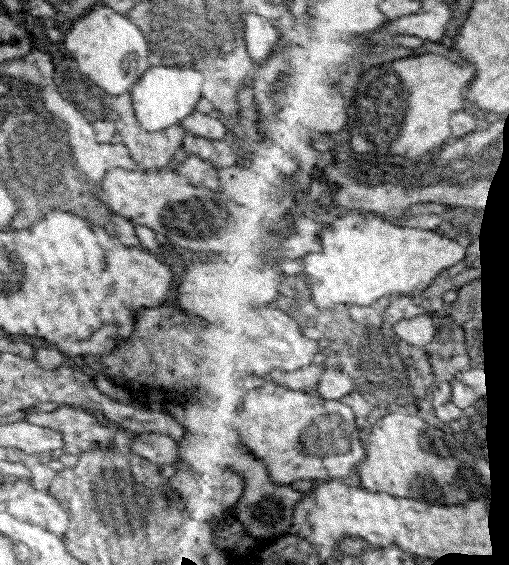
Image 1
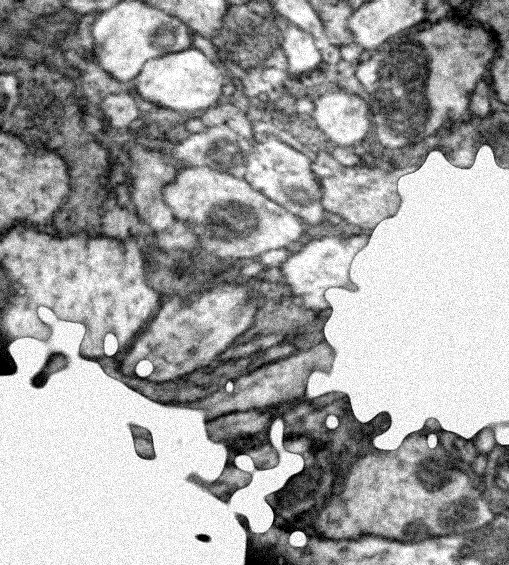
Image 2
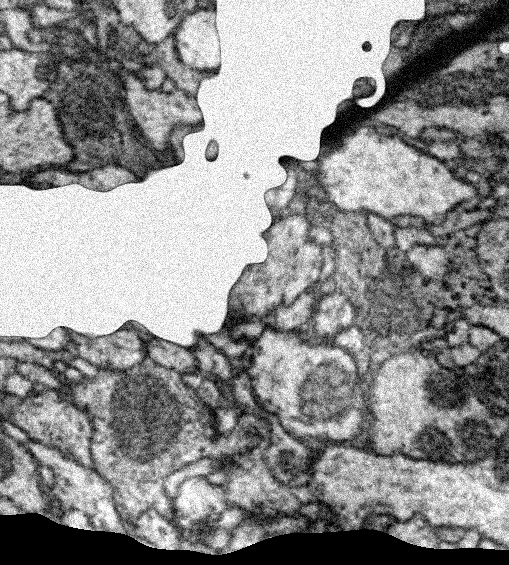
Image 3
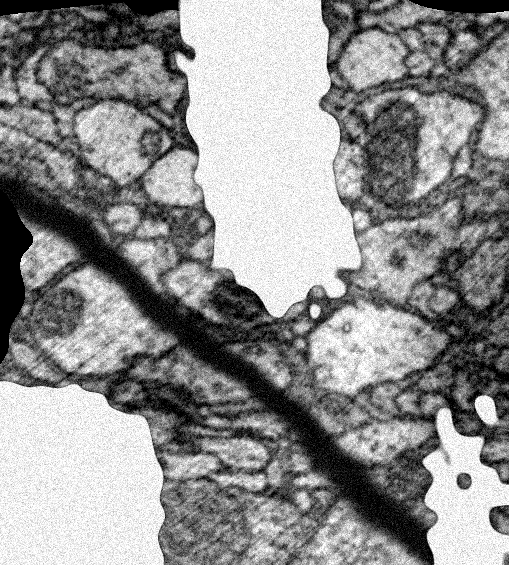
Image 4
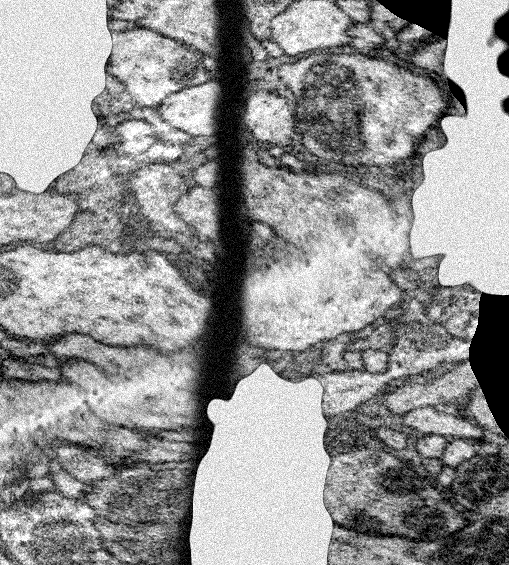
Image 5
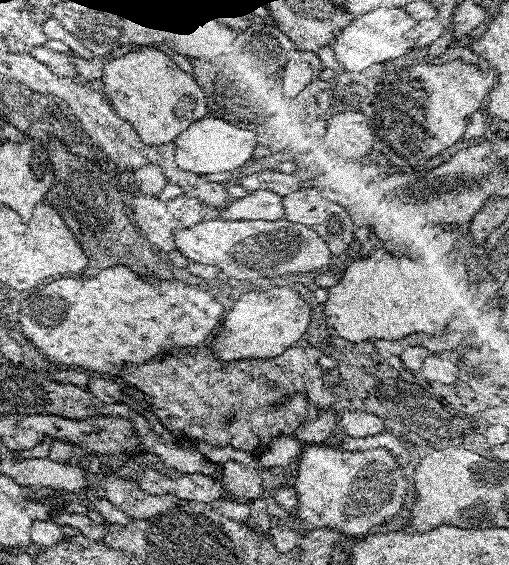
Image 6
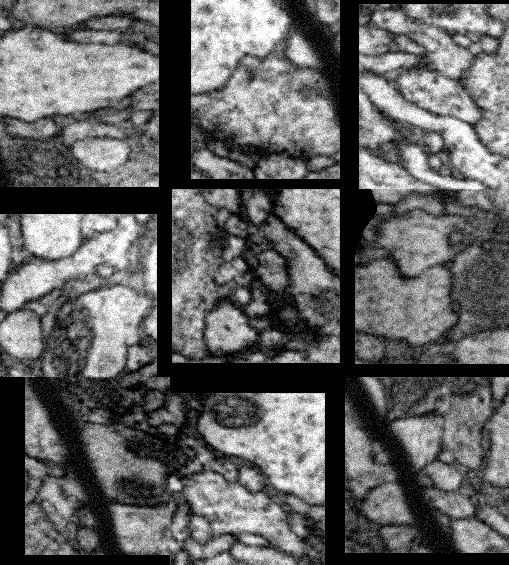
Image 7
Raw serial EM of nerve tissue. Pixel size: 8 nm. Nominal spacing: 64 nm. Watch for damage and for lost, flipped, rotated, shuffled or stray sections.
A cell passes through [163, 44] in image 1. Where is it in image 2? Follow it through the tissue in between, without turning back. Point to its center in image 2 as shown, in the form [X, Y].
[252, 53]

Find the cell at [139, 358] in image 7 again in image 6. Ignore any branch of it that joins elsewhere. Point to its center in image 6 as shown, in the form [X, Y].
[475, 129]

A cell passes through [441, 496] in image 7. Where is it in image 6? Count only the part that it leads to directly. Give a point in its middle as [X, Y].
[266, 180]

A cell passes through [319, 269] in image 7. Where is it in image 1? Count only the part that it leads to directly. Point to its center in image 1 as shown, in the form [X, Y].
[270, 510]

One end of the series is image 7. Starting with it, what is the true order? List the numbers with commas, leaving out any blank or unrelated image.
7, 1, 3, 6, 4, 5, 2

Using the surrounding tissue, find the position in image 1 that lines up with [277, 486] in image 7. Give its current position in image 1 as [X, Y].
[69, 351]

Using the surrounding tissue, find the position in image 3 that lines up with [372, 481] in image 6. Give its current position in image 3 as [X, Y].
[321, 385]

